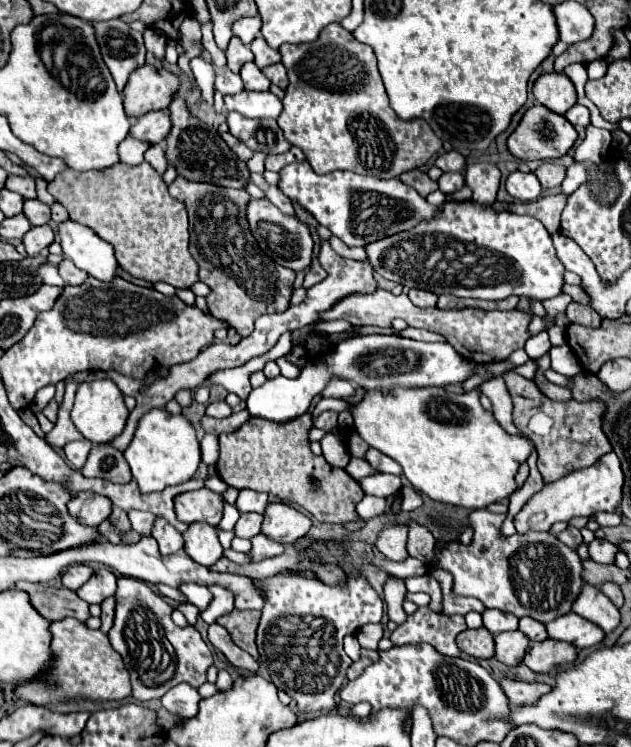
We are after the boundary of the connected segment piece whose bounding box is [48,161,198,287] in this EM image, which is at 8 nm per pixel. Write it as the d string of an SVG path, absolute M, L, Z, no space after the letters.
M144 161L136 167L116 163L108 171L62 171L48 183L50 195L60 201L68 215L88 225L116 251L116 261L132 277L166 281L174 287L190 287L198 281L198 265L188 251L188 215L178 199L168 195L162 177Z

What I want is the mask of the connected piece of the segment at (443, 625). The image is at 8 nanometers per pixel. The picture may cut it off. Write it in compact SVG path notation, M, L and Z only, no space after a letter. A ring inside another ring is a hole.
M418 607L416 613L408 615L406 623L398 625L390 635L394 645L408 643L430 643L440 653L458 657L460 651L456 647L456 635L466 629L466 621L462 615L440 615L430 611L428 607Z

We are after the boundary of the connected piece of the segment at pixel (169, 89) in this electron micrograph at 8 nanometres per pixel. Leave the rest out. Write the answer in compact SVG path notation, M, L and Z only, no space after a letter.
M152 65L138 67L130 75L122 91L126 115L130 119L138 119L150 111L166 109L174 99L176 89L178 89L178 77L168 73L166 69L162 69L160 73Z

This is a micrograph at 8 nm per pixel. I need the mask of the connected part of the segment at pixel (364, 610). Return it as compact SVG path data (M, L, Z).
M282 573L262 579L258 585L266 595L266 605L256 645L260 661L268 665L270 681L286 691L304 713L336 711L334 695L346 681L346 669L352 663L342 649L342 639L362 625L382 619L378 593L362 577L348 577L346 585L330 587L318 579Z

